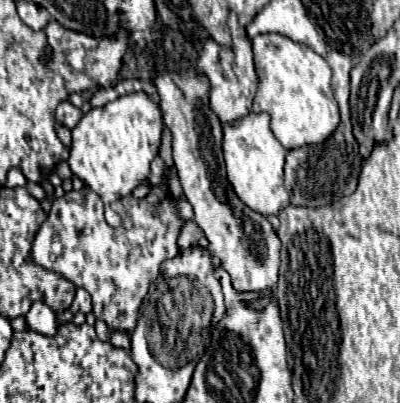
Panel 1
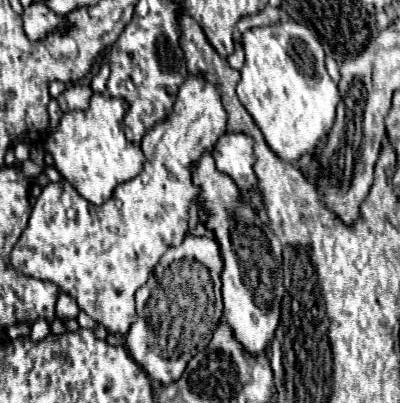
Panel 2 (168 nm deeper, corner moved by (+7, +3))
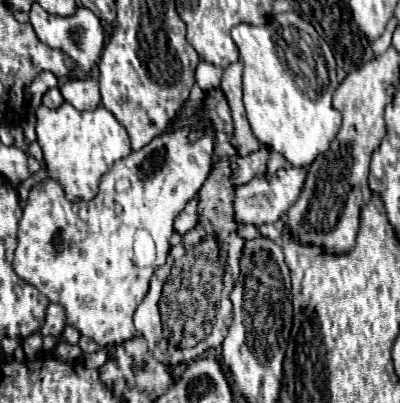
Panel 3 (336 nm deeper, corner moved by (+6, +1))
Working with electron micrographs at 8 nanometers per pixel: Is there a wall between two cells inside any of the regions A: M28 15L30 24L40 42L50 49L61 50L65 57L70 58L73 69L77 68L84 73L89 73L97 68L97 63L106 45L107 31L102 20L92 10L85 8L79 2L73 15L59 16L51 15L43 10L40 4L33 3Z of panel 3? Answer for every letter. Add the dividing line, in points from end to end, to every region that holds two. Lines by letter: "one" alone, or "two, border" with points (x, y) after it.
A: one

